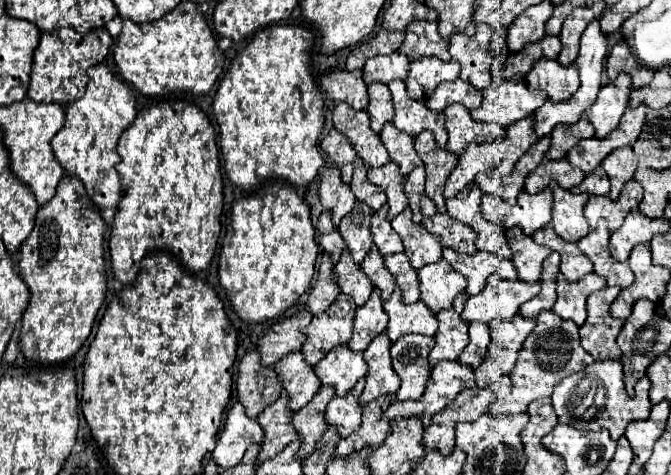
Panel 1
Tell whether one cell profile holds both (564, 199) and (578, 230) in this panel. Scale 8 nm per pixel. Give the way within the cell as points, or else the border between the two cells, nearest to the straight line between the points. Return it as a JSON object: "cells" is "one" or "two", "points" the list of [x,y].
{"cells":"one","points":[[575,212]]}

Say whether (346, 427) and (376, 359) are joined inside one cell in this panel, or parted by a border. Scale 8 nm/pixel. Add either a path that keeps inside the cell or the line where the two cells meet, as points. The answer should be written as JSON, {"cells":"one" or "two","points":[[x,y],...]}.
{"cells":"two","points":[[363,406],[360,405],[359,398],[360,395],[363,393],[365,377]]}

